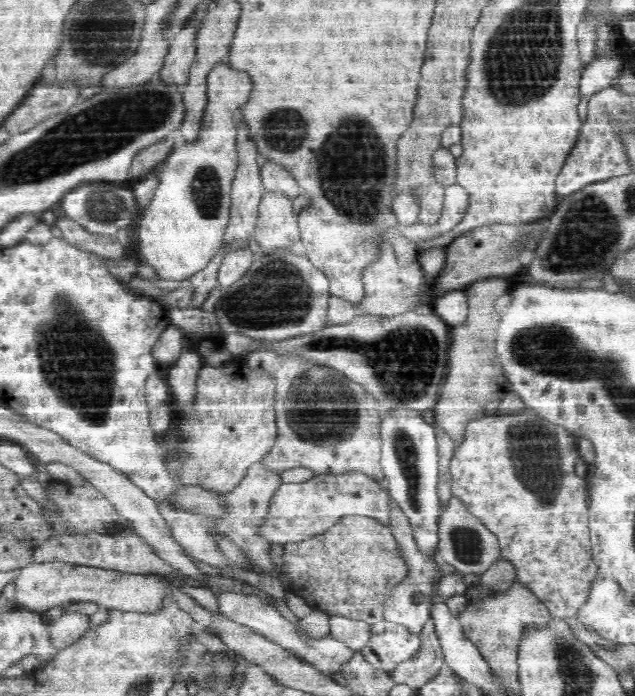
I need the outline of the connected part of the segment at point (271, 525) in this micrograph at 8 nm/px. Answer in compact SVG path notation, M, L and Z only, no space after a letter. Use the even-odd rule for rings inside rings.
M365 474L333 476L317 475L316 478L300 484L284 483L276 494L271 514L262 526L262 535L274 545L302 542L328 530L338 519L350 515L375 518L386 525L388 516L388 491L372 482Z

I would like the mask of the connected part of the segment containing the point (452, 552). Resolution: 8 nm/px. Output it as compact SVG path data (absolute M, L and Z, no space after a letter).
M454 498L449 508L439 516L438 525L437 556L441 561L451 564L458 574L462 576L473 574L482 577L501 558L498 537Z

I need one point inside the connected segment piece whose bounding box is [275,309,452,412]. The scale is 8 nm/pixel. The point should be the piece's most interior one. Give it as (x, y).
(402, 359)

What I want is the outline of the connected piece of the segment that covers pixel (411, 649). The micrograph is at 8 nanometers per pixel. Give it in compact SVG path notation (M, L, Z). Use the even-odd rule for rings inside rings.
M383 618L376 624L371 625L370 640L360 652L374 667L389 672L394 670L397 664L406 662L406 660L416 656L420 646L422 646L422 641L419 634L412 633L408 627L402 624L394 624Z

